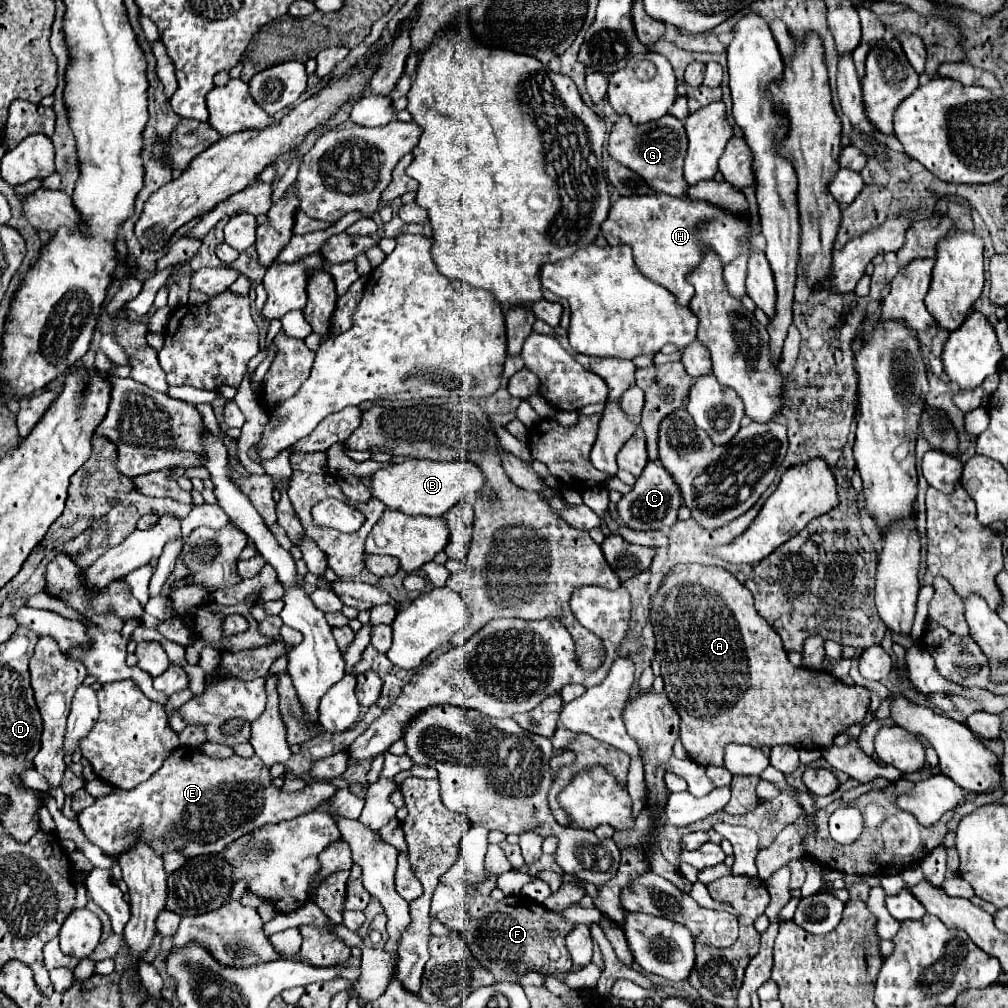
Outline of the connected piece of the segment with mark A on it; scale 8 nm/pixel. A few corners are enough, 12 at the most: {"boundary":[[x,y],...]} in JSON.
{"boundary":[[675,566],[649,618],[681,742],[823,750],[869,690],[793,668],[751,592]]}

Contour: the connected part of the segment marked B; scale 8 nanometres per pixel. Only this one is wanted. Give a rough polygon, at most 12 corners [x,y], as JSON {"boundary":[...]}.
{"boundary":[[411,458],[373,474],[371,494],[411,516],[477,496],[473,462]]}

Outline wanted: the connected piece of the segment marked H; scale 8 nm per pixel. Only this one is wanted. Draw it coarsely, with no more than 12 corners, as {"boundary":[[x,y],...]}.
{"boundary":[[619,196],[601,234],[689,306],[705,252],[751,250],[751,214]]}

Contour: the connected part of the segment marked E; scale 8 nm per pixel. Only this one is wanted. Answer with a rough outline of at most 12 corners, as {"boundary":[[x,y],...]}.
{"boundary":[[181,746],[79,814],[107,854],[223,852],[331,798],[257,758]]}

